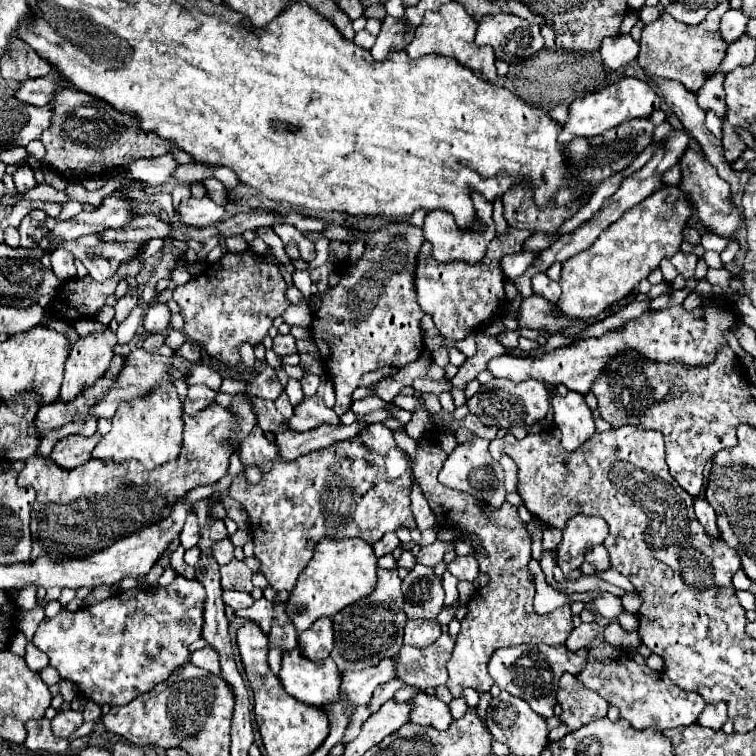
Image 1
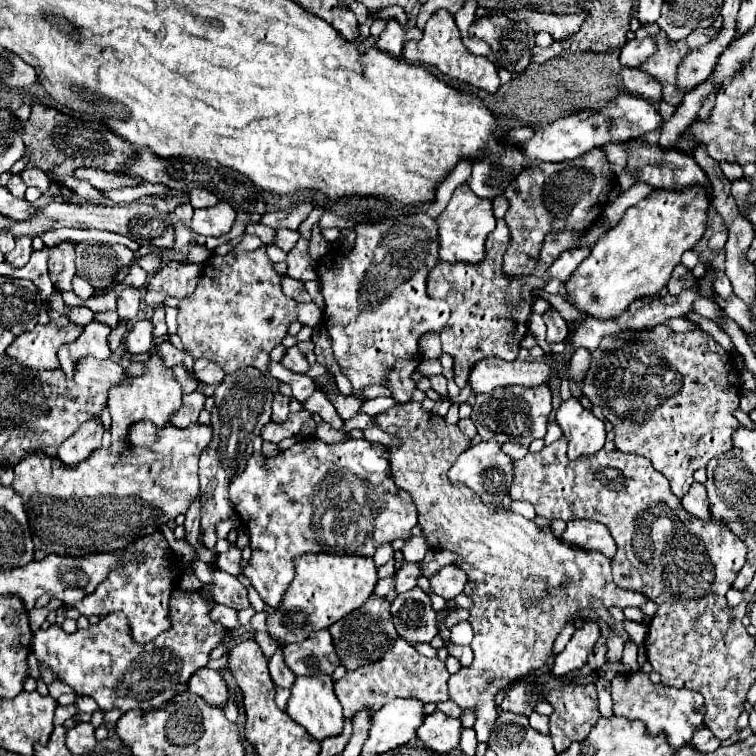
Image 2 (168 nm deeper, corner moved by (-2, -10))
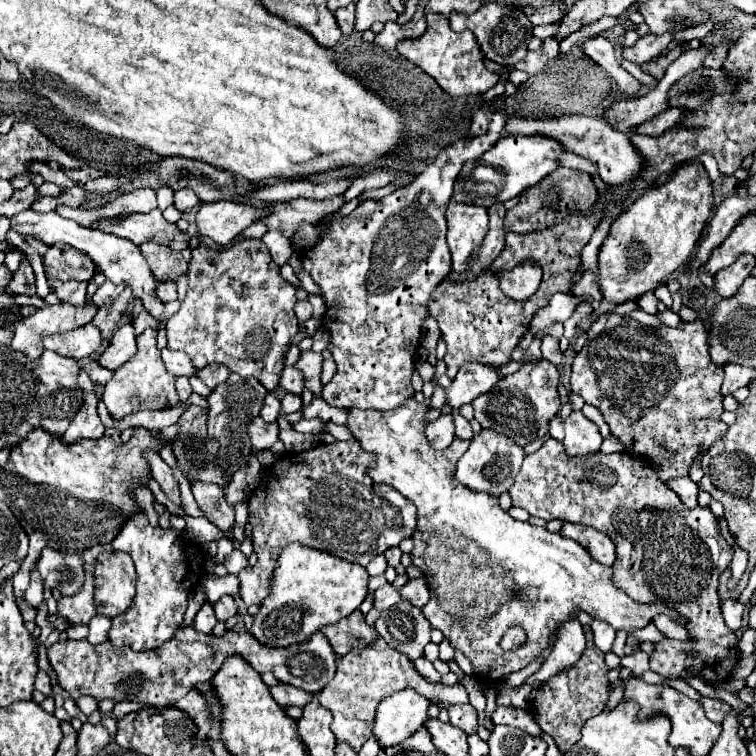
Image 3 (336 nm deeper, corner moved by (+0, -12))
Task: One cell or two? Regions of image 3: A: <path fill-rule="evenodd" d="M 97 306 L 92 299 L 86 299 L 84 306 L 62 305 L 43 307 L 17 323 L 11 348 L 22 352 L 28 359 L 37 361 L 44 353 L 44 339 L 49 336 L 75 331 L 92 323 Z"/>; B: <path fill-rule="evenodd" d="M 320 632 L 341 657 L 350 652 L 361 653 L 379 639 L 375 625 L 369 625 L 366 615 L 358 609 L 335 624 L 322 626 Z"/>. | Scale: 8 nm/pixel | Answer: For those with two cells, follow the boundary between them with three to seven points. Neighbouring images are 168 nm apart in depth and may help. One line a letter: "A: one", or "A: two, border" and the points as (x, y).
A: one
B: one

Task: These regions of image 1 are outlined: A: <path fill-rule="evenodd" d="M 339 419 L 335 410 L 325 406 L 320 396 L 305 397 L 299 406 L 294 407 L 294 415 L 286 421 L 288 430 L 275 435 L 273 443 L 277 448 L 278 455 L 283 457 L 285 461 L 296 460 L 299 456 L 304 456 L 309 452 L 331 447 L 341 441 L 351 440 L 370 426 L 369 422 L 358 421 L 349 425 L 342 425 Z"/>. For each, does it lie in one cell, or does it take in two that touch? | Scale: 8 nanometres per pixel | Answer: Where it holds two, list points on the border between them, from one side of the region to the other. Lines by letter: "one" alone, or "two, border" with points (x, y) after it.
A: two, border (341, 425), (321, 423), (304, 431), (288, 429)

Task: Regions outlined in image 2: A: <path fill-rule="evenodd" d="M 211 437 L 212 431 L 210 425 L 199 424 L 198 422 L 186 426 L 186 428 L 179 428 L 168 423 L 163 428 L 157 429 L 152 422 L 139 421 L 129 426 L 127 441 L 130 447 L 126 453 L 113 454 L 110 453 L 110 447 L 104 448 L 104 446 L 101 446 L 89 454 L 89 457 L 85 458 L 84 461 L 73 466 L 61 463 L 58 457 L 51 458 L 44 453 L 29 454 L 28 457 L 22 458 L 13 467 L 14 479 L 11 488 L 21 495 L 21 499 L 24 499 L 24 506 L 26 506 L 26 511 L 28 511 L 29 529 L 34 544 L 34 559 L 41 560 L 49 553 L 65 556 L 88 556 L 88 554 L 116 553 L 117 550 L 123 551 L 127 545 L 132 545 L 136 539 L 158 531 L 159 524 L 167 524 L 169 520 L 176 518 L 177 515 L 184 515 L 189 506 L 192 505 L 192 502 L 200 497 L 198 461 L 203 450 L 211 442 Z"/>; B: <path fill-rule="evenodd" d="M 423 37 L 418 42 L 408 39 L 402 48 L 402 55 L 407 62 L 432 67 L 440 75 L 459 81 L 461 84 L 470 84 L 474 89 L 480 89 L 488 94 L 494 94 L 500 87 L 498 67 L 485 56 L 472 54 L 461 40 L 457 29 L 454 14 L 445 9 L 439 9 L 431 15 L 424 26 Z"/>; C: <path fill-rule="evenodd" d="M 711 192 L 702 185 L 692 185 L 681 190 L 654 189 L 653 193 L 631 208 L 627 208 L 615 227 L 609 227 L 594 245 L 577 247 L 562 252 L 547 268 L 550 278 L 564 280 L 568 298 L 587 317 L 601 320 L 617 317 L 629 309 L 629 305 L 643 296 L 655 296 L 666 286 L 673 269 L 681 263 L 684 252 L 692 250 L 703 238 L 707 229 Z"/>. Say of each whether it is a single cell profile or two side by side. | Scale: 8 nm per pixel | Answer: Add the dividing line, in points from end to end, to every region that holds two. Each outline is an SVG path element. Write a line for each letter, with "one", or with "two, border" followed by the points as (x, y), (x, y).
A: one
B: one
C: two, border (593, 245), (590, 252), (564, 280)

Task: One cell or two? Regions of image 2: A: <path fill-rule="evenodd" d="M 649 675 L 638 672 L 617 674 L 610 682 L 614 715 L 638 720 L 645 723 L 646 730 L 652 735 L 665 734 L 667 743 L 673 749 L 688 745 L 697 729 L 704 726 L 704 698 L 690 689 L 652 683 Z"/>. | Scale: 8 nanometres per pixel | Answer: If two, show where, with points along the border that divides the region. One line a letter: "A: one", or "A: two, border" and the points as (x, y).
A: one

